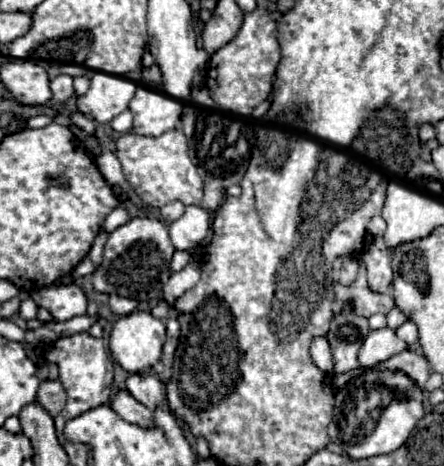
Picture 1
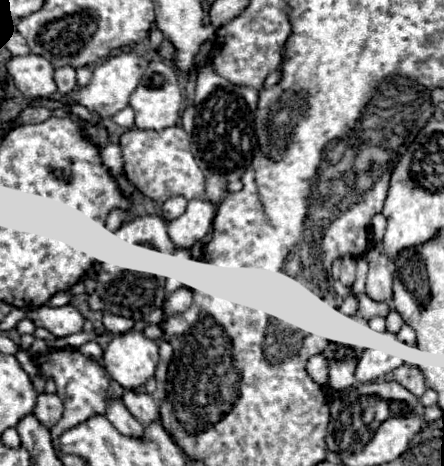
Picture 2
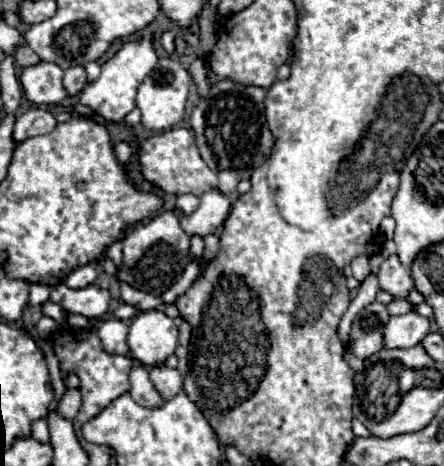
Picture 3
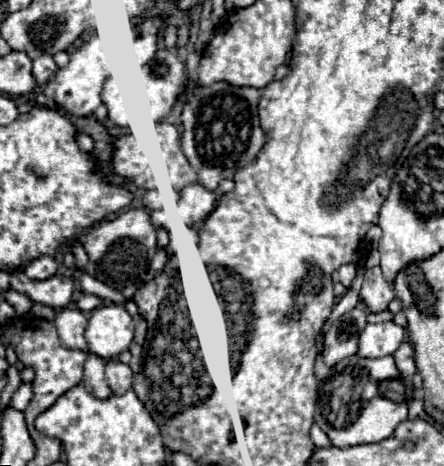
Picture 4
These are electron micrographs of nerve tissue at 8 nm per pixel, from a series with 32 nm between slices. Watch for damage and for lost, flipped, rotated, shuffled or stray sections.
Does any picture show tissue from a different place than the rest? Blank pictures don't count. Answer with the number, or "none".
none

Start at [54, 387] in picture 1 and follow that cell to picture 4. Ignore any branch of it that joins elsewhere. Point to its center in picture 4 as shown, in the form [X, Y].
[22, 398]

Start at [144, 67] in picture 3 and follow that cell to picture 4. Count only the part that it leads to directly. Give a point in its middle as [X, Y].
[78, 87]

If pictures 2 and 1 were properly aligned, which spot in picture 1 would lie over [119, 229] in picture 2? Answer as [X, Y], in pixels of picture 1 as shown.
[118, 231]

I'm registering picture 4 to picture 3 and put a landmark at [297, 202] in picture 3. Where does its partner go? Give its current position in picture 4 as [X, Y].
[287, 203]

